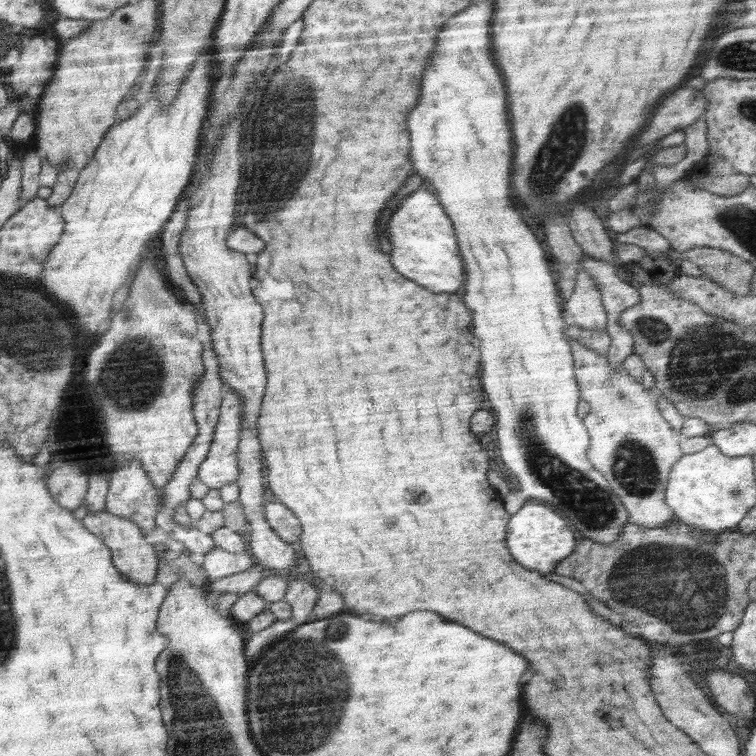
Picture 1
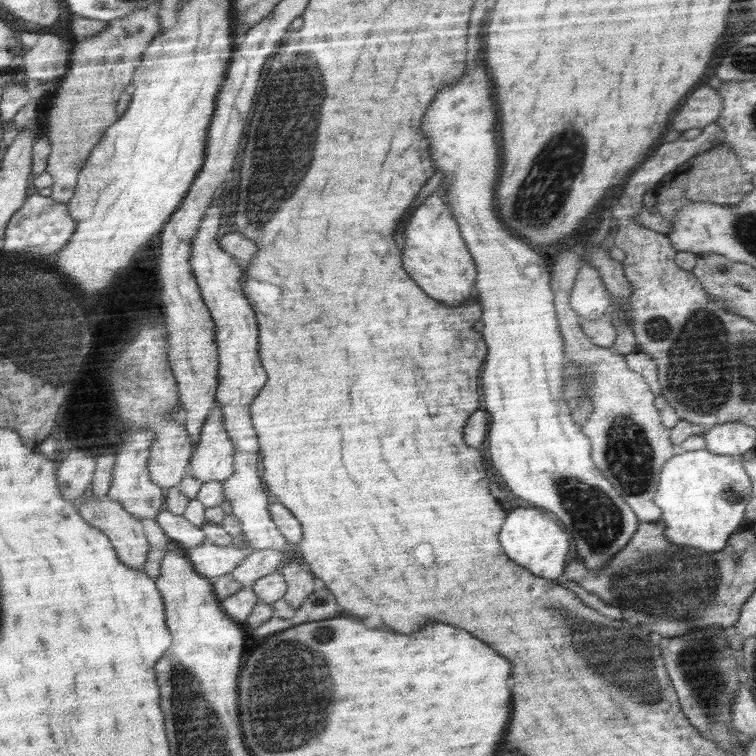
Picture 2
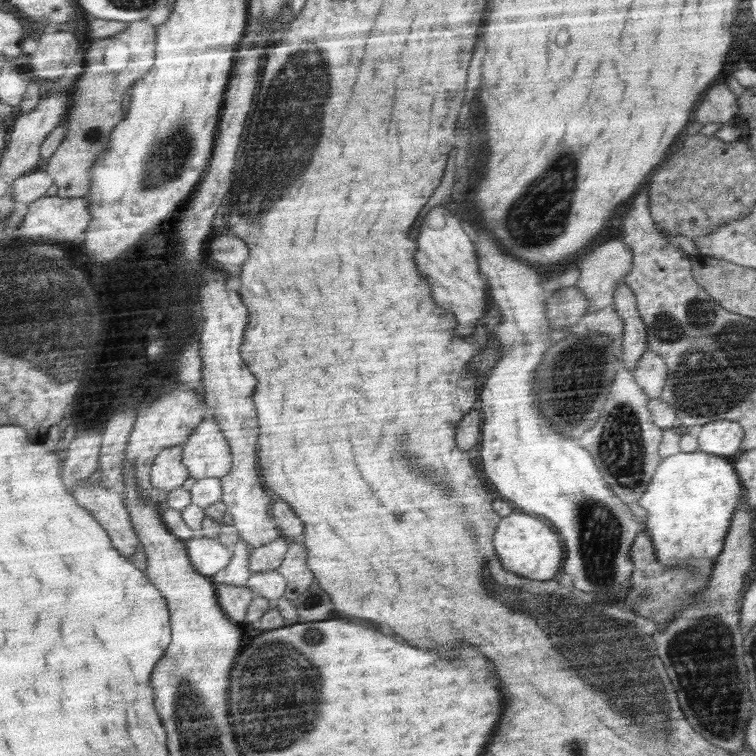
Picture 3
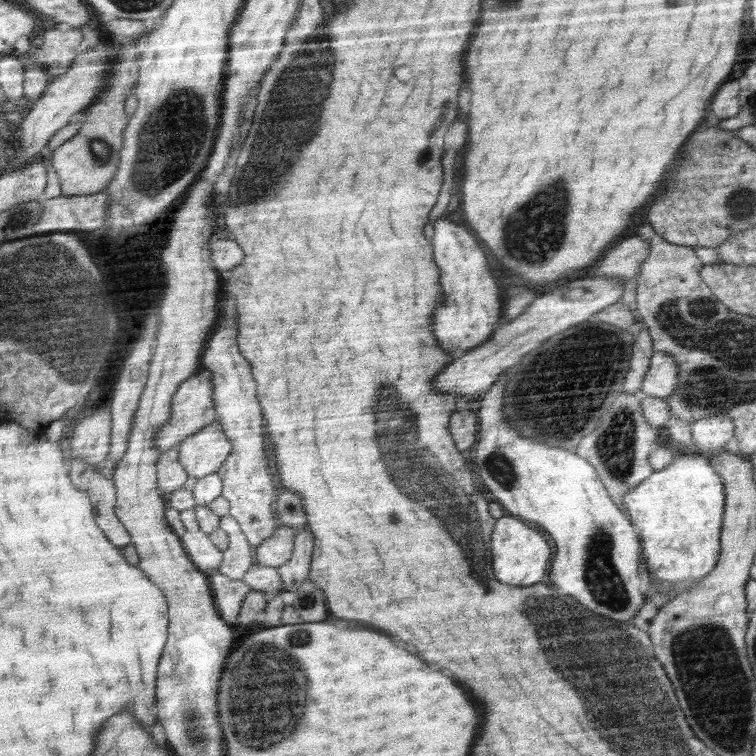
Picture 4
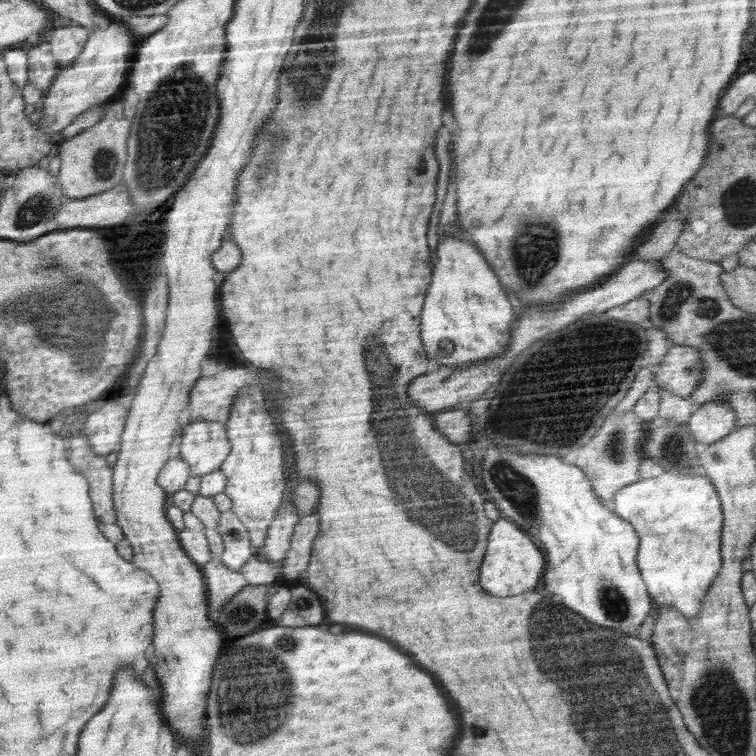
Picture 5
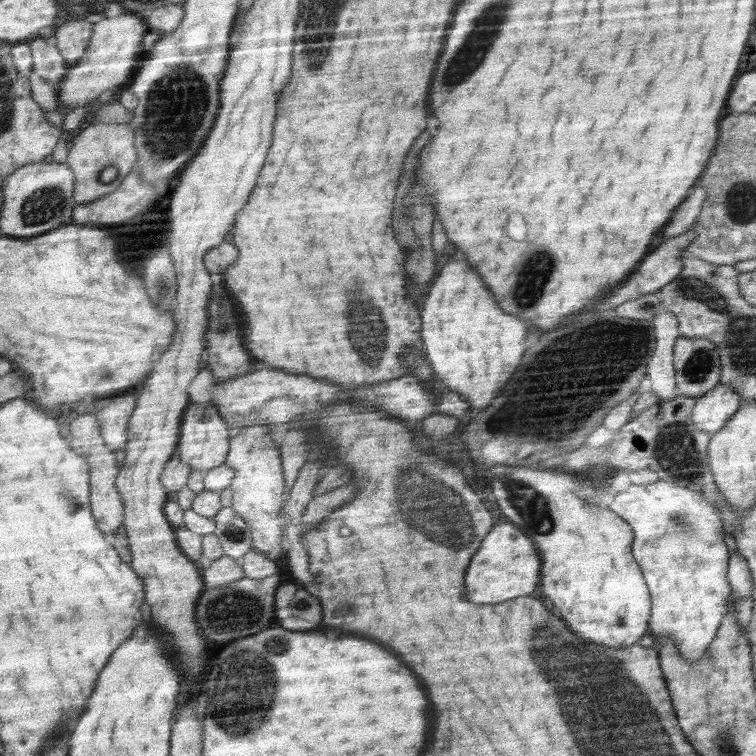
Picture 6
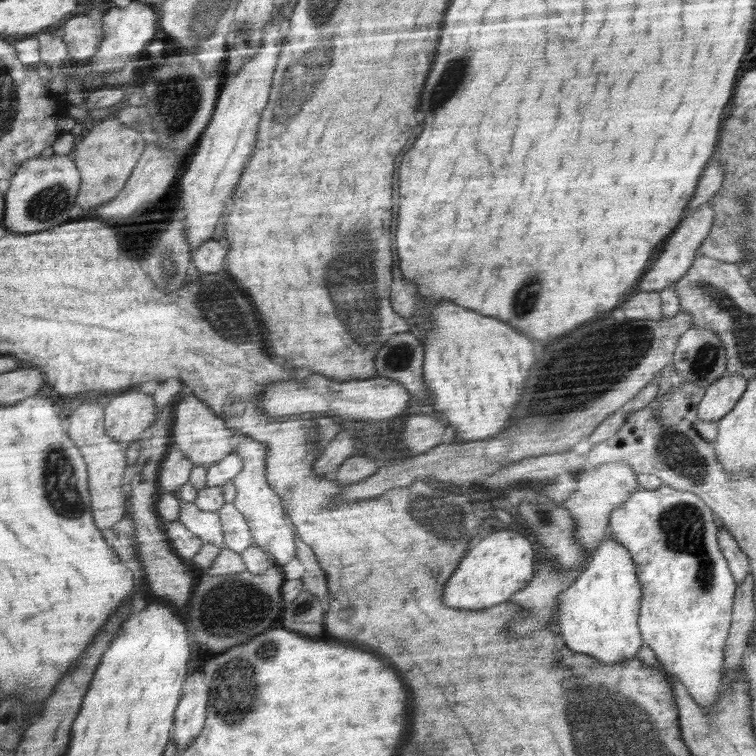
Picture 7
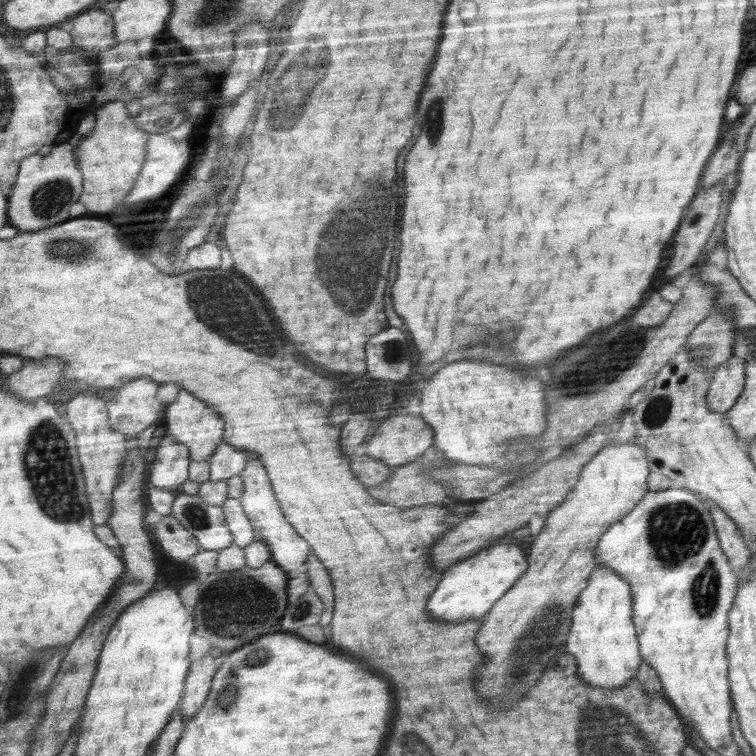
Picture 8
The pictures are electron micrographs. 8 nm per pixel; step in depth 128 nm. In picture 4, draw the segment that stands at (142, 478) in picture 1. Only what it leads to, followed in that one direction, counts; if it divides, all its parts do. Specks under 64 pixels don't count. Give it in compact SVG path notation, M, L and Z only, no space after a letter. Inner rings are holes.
M210 372L191 376L182 383L182 387L178 387L177 394L174 394L172 417L166 419L166 423L160 425L160 429L154 433L154 446L160 453L164 453L174 446L180 446L186 437L192 436L215 420L217 420L217 410Z

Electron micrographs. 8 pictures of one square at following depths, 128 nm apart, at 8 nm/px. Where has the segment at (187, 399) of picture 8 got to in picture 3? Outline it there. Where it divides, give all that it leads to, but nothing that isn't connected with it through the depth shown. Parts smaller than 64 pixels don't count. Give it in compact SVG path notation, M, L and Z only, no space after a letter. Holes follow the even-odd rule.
M204 419L182 446L182 462L196 481L224 477L231 472L232 445L216 419Z

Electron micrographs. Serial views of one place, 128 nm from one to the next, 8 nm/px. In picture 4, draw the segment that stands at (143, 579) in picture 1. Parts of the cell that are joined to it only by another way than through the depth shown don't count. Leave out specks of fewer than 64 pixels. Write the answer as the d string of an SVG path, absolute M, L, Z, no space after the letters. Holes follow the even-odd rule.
M72 460L69 465L73 484L85 491L93 502L96 525L114 545L121 548L130 544L130 533L114 514L117 490L110 476L102 476L95 470L96 466L82 460Z

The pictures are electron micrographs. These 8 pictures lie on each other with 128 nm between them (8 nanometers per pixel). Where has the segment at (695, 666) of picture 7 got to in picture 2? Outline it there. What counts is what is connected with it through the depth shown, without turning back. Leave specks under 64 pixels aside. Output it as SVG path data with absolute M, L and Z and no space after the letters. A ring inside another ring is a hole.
M708 449L678 452L678 460L670 460L670 468L662 472L662 492L658 492L658 504L666 508L662 522L667 526L666 539L676 545L698 547L718 552L729 542L730 535L744 524L745 511L753 498L753 482L747 474L742 460L735 456L718 455Z

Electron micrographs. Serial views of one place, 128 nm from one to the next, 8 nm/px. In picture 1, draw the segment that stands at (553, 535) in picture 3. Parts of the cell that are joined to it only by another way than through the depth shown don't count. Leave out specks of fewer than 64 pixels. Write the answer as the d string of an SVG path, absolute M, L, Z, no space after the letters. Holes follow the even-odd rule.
M526 502L510 520L510 552L521 565L527 569L534 569L543 576L554 572L561 560L568 558L568 554L576 547L576 536L568 528L566 520L558 516L550 506Z

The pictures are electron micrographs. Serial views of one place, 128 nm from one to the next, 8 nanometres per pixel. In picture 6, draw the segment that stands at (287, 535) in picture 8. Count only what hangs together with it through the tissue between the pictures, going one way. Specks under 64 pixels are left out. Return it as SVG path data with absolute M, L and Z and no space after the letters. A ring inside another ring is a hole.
M266 422L240 427L242 430L232 438L232 449L225 460L225 466L234 472L229 485L231 507L248 524L254 550L262 550L262 553L270 555L270 550L278 548L280 536L284 534L278 520L278 510L282 510L282 494L286 486L280 468L280 450L272 440L272 430Z

